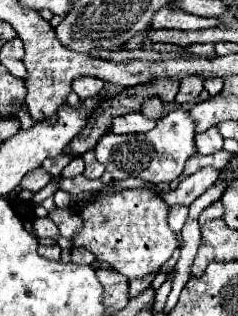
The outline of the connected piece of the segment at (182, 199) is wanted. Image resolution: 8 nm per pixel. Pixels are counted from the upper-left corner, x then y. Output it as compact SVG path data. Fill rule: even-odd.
M201 168L199 172L191 174L189 178L185 178L175 190L163 192L158 190L158 187L152 184L156 193L163 196L163 200L169 206L189 206L195 198L199 198L209 186L215 184L215 180L219 178L219 170L215 168Z

